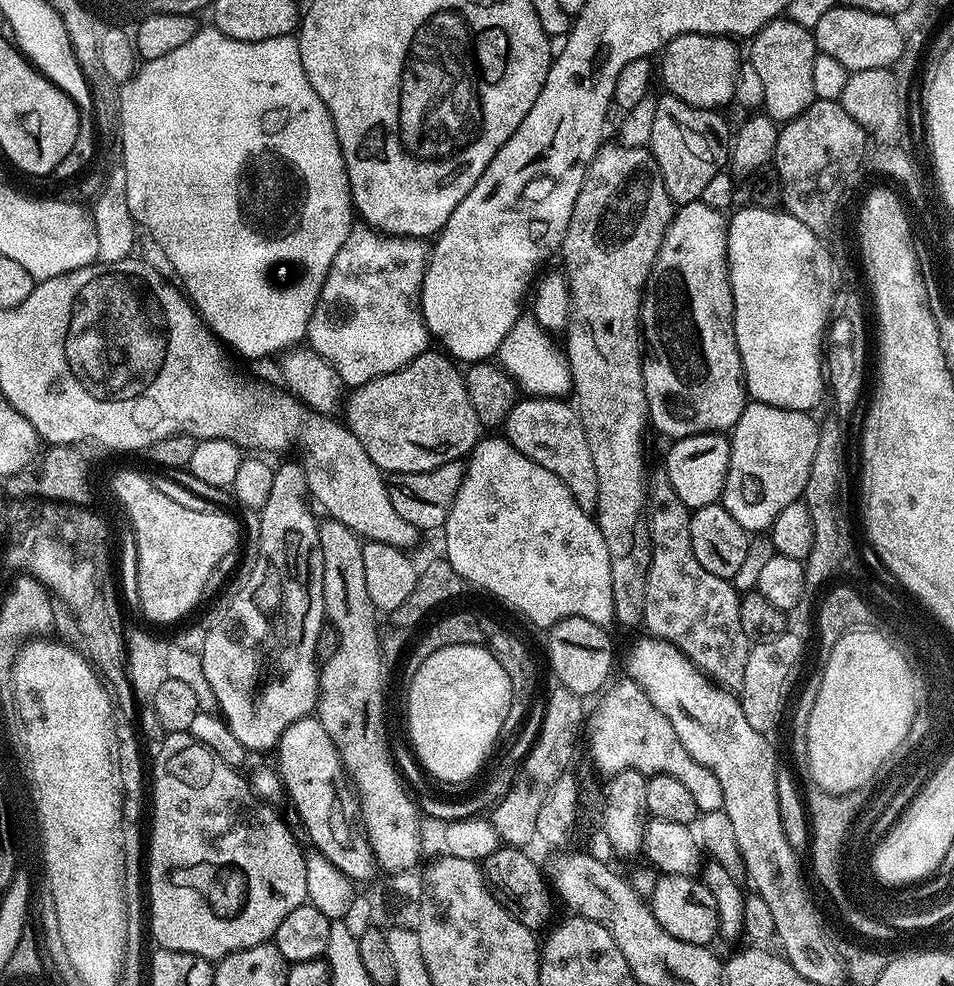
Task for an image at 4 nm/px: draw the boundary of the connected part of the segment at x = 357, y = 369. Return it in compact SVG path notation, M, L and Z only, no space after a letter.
M367 226L353 227L352 233L346 238L346 242L342 242L342 250L338 250L338 254L326 274L326 282L320 291L320 299L317 300L316 308L312 311L312 317L308 322L306 340L311 349L316 351L337 372L345 385L365 384L374 378L390 374L394 370L404 368L414 358L422 355L423 352L429 351L430 337L428 328L424 325L424 315L420 309L420 291L422 290L424 275L428 269L429 259L430 244L427 239L418 236L390 236L387 232L378 232L376 229Z

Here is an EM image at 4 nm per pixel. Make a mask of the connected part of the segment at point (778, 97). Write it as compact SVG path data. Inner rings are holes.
M777 18L751 37L750 44L752 68L760 79L760 92L764 95L763 111L777 122L798 118L816 99L813 71L818 49L815 35L790 19Z

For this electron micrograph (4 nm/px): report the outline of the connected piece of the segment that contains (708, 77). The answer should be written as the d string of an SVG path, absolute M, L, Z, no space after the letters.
M683 32L662 49L660 64L658 60L658 76L664 79L664 84L668 87L665 89L682 102L695 108L723 109L733 103L736 79L740 76L740 52L736 49L736 44L735 39L727 36Z

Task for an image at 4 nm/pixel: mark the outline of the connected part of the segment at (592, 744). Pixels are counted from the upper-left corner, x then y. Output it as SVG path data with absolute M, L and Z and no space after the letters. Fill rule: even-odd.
M631 678L614 684L599 697L600 705L593 716L591 713L586 724L586 744L588 740L588 752L592 755L597 770L615 774L632 768L647 777L676 778L678 782L682 782L682 786L686 786L686 790L690 790L694 802L698 802L701 814L721 811L724 807L722 782L718 782L718 778L714 778L714 774L706 770L706 766L690 758L682 742L678 742L678 734L674 734L674 728L653 706L644 689L639 688Z

